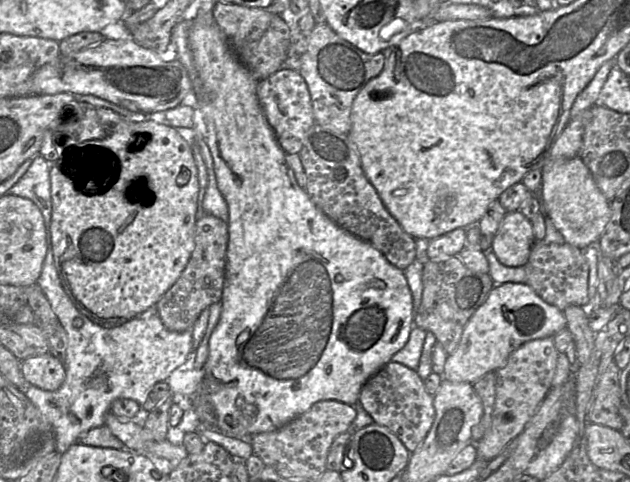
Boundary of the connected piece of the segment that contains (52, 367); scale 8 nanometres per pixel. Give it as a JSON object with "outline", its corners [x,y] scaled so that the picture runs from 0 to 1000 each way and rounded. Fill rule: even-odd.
{"outline":[[[79,730],[35,747],[33,768],[46,799],[73,811],[94,807],[105,786],[102,757]]]}

